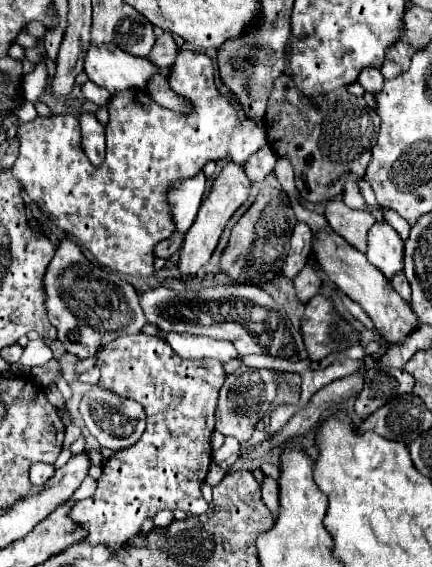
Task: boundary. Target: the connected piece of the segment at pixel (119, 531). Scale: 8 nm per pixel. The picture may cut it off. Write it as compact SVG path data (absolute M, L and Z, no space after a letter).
M144 333L124 335L104 345L96 357L96 367L100 369L100 387L112 391L118 397L136 399L142 403L148 417L142 439L134 447L110 457L104 465L102 477L98 479L96 493L90 499L78 501L70 511L72 519L90 531L84 543L100 543L114 551L140 531L144 519L154 517L162 509L182 509L188 515L202 515L208 511L208 503L200 493L200 483L206 479L212 461L210 435L214 431L214 409L226 374L221 362L212 359L182 359L164 339Z

